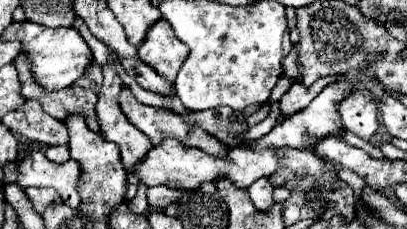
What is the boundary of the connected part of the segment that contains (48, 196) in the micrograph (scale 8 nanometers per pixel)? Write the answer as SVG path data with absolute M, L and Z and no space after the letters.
M29 187L29 189L25 189L25 193L31 199L31 203L33 203L33 207L35 207L37 213L43 213L49 203L53 203L53 201L59 199L59 195L57 195L55 189L35 189L35 187Z

